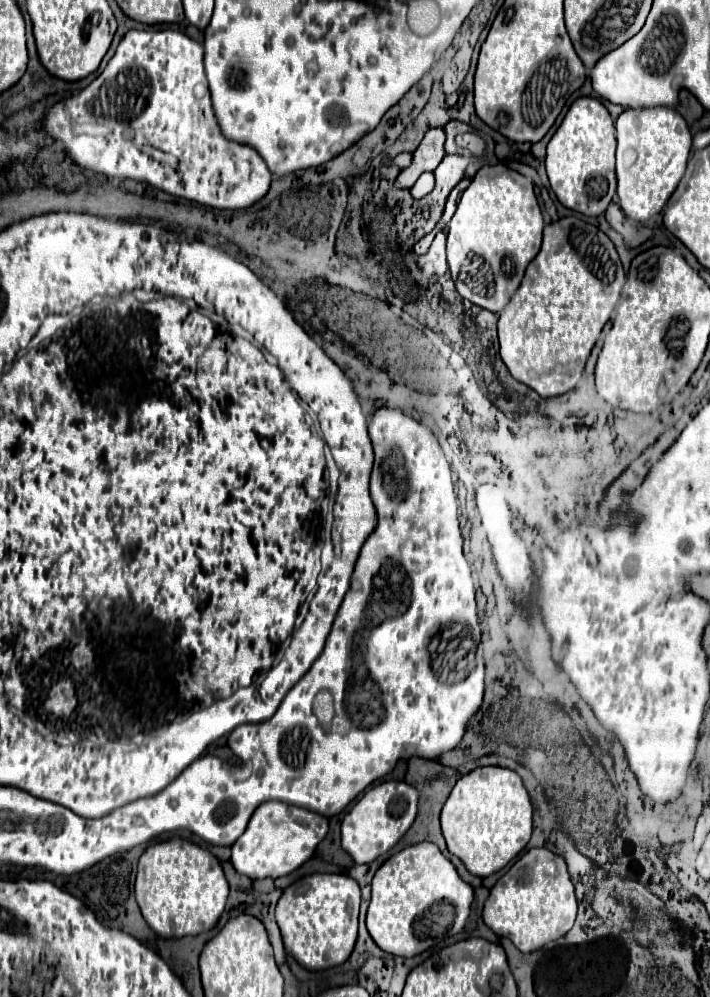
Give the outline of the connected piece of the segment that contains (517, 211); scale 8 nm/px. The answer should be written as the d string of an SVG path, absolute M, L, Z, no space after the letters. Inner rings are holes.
M485 165L477 171L477 175L473 177L471 185L463 191L461 201L457 205L457 211L453 215L453 219L449 221L449 235L447 235L447 263L449 263L449 271L451 277L455 281L457 293L487 309L493 313L499 313L507 301L511 299L511 295L517 291L525 267L529 265L529 261L539 253L541 247L541 231L543 231L543 215L533 191L533 181L529 181L527 177L523 177L521 173L509 169L507 165ZM463 259L467 261L467 267L463 267Z

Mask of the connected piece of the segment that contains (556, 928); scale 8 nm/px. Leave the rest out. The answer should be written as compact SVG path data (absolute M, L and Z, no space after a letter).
M529 849L495 883L483 907L485 925L497 935L507 937L521 953L531 953L563 937L575 923L577 899L563 857L549 849Z

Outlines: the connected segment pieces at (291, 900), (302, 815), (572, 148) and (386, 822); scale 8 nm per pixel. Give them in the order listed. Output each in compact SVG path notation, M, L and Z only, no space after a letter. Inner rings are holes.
M313 873L289 885L275 909L287 955L309 971L321 971L345 963L357 939L359 901L359 885L349 875Z
M281 801L261 803L245 829L245 835L237 839L231 847L231 863L237 873L247 875L249 879L265 877L283 877L301 867L315 851L315 847L325 839L329 823L325 817L315 815L313 811L293 807Z
M579 97L547 145L547 177L561 205L587 217L603 215L609 207L615 179L615 125L607 107L593 97Z
M385 781L385 783L379 783L379 785L371 787L355 803L355 807L343 817L343 821L341 821L341 847L353 857L353 861L357 865L375 861L379 855L385 855L407 833L407 829L413 825L415 815L417 815L415 813L415 803L417 803L417 791L403 781Z

